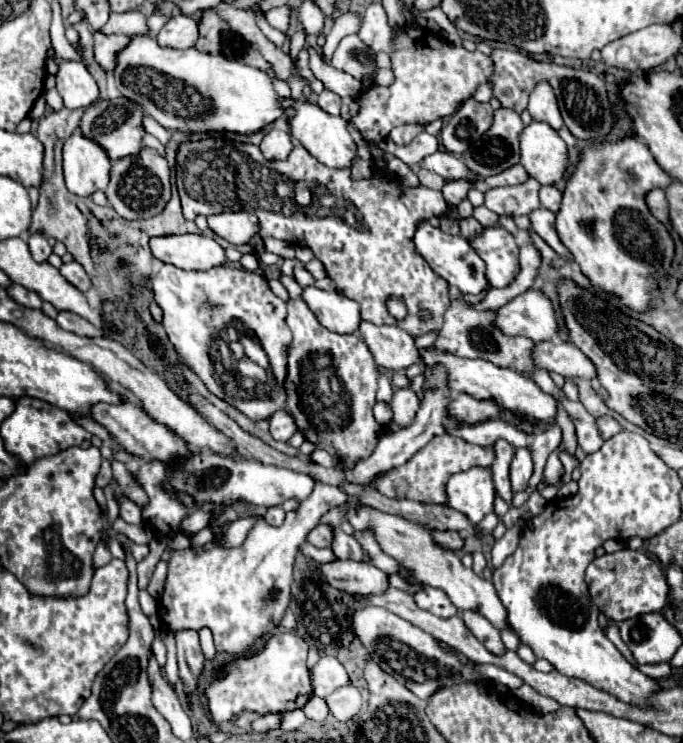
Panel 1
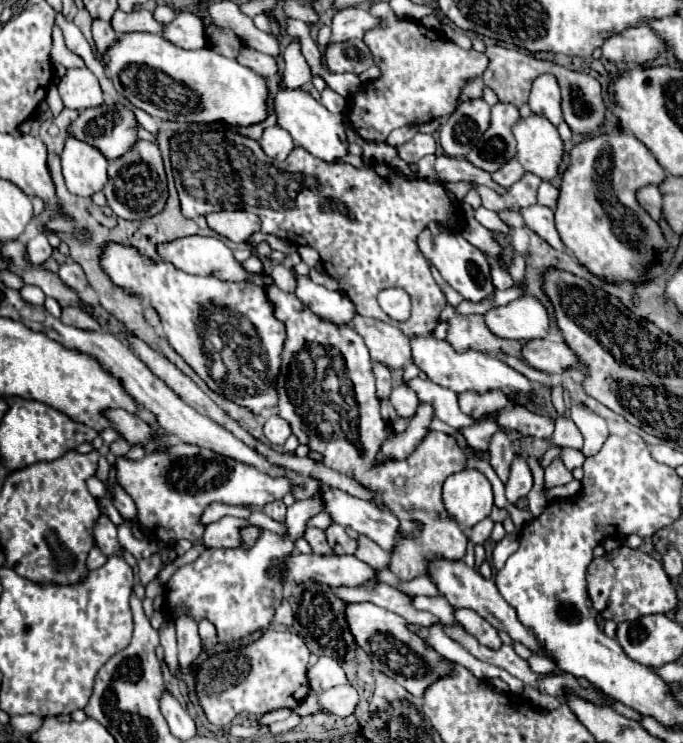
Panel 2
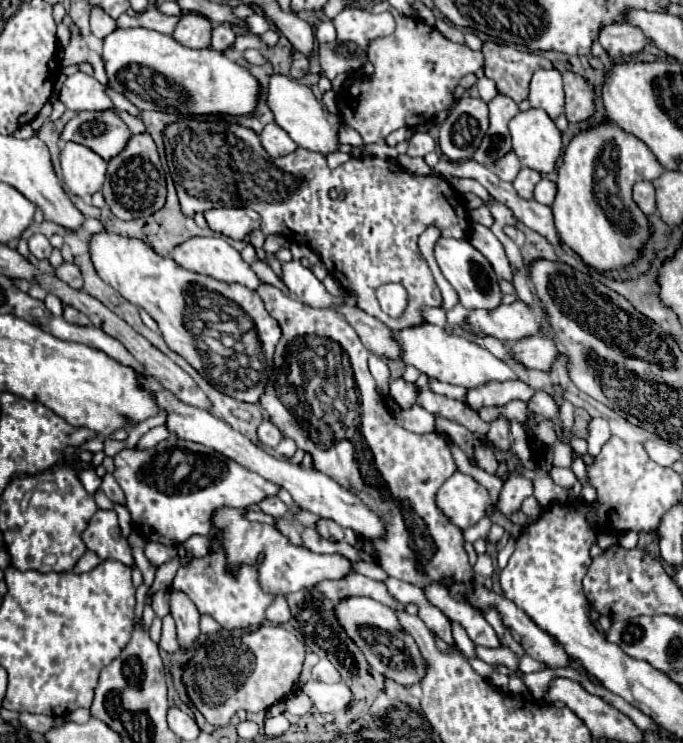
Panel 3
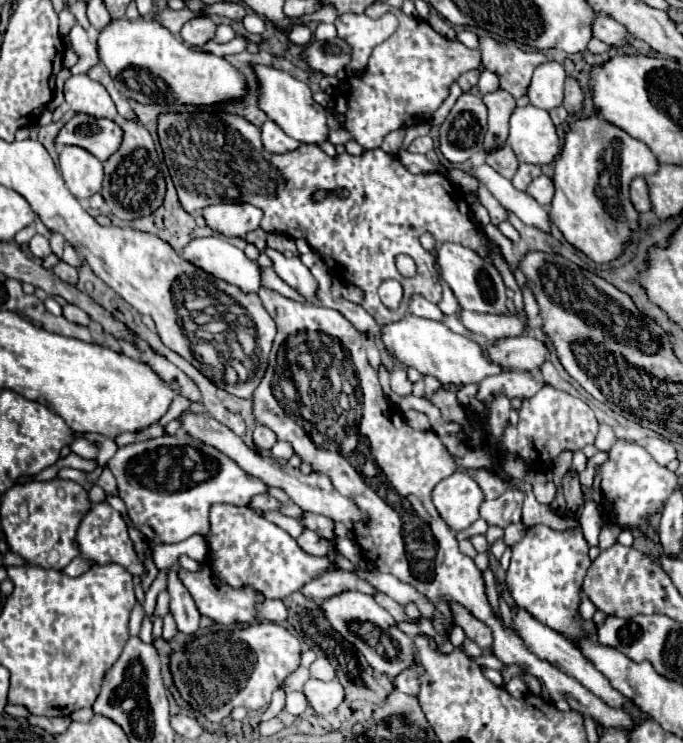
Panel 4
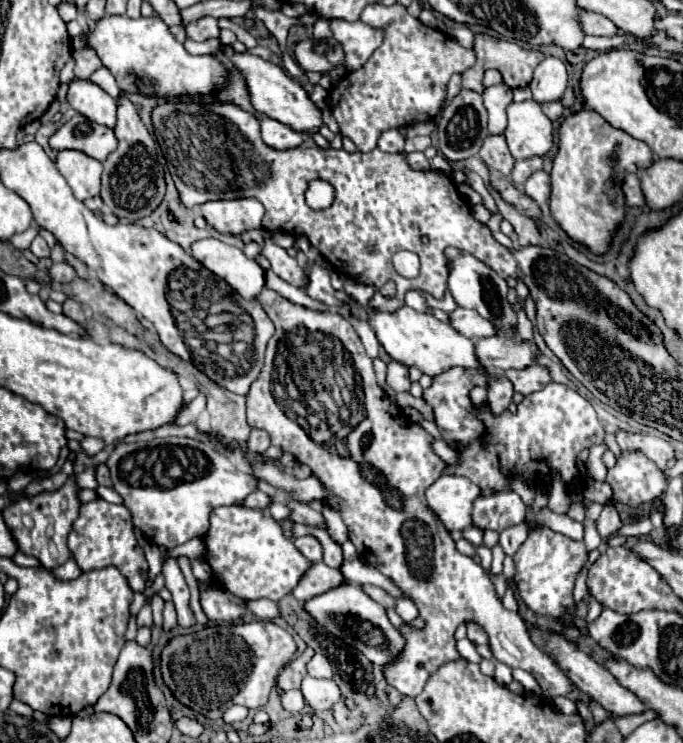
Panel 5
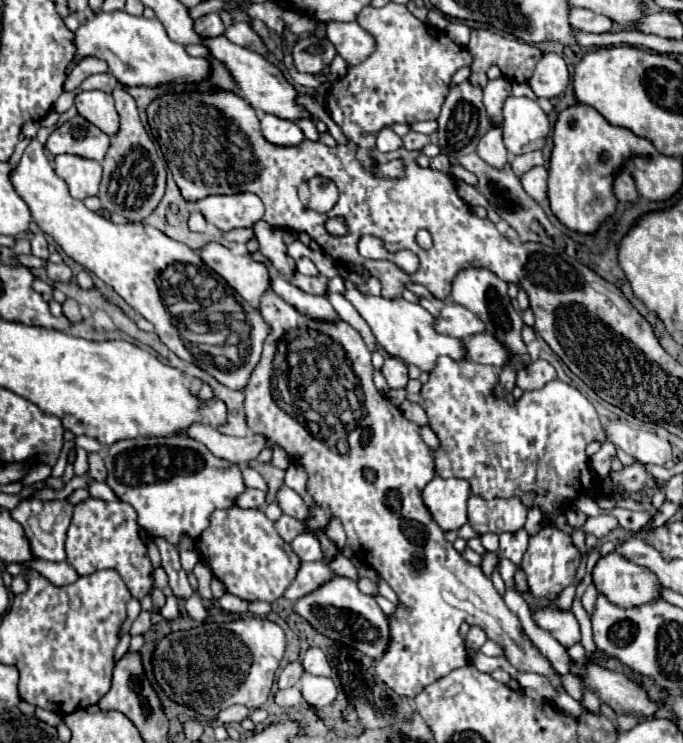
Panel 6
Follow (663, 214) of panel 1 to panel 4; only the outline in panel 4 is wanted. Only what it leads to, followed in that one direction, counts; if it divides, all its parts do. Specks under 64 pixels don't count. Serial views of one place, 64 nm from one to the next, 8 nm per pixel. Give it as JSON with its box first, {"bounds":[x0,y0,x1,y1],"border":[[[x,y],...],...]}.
{"bounds":[630,178,652,212],"border":[[[634,178],[632,180],[632,184],[630,184],[630,198],[632,198],[632,204],[634,204],[634,208],[638,212],[652,210],[650,194],[648,194],[648,186],[646,186],[644,178]]]}

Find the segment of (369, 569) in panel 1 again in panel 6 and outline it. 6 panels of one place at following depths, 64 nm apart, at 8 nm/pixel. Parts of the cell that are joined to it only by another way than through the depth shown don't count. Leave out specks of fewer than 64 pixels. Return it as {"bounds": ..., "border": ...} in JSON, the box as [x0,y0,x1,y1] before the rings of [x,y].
{"bounds":[200,506,300,602],"border":[[[238,506],[212,512],[210,528],[200,536],[200,556],[226,590],[246,602],[276,602],[294,582],[300,568],[296,552],[280,538],[274,522],[268,520],[262,510],[244,510]]]}

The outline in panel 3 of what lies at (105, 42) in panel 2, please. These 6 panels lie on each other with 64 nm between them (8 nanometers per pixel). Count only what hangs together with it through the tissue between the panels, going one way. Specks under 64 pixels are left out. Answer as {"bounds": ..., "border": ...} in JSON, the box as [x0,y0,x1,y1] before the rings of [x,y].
{"bounds":[90,8,114,40],"border":[[[94,8],[90,14],[90,26],[92,26],[92,34],[102,40],[114,30],[114,20],[108,14],[104,14],[100,8]]]}

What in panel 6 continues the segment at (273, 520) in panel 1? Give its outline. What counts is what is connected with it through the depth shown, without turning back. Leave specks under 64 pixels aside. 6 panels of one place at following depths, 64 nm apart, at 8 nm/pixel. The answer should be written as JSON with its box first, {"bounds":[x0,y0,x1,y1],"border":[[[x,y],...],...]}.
{"bounds":[236,490,266,508],"border":[[[246,490],[236,500],[236,506],[240,508],[262,508],[264,504],[266,504],[266,494],[260,490]]]}

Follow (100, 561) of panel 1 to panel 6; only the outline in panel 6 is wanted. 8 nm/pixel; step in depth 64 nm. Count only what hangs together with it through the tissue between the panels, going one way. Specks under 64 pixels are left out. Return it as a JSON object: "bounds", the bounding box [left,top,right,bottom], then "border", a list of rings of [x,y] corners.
{"bounds":[28,558,78,586],"border":[[[32,558],[28,562],[28,566],[34,568],[36,572],[40,572],[42,576],[46,576],[56,586],[72,584],[78,578],[78,574],[74,572],[74,568],[70,568],[70,564],[66,564],[66,562],[46,562],[46,560],[40,560],[40,558],[38,560]]]}

